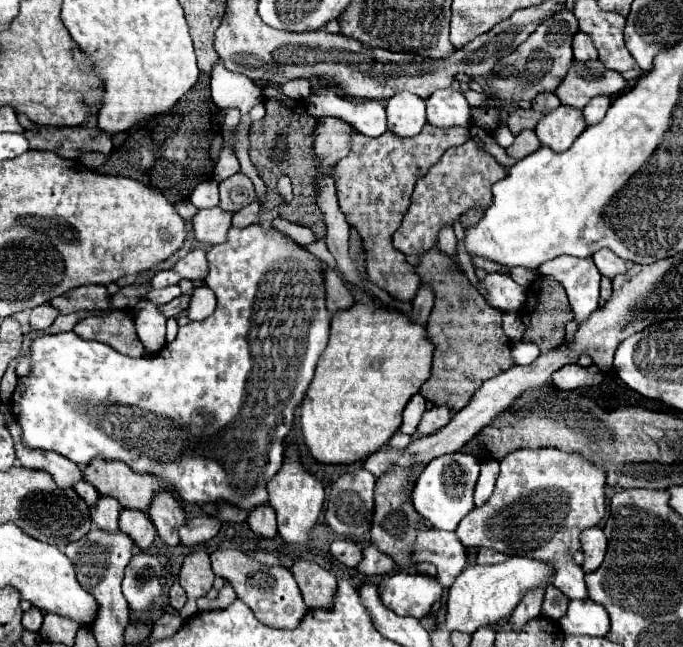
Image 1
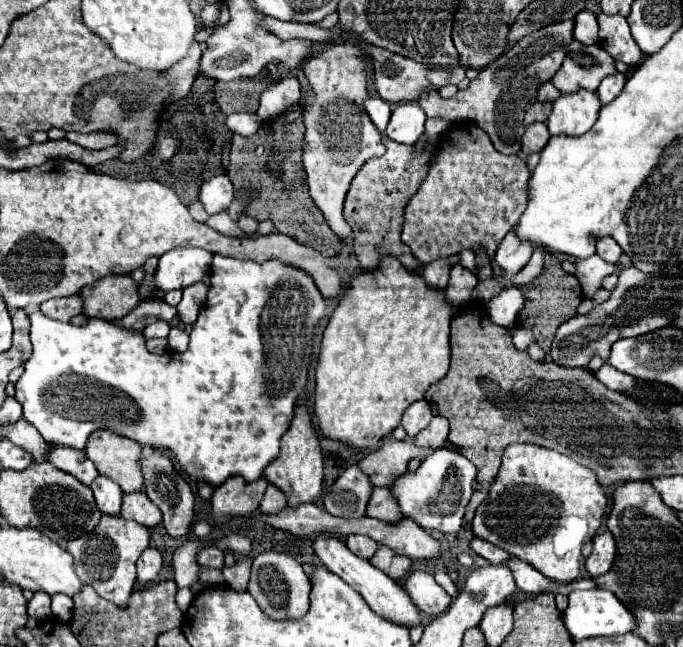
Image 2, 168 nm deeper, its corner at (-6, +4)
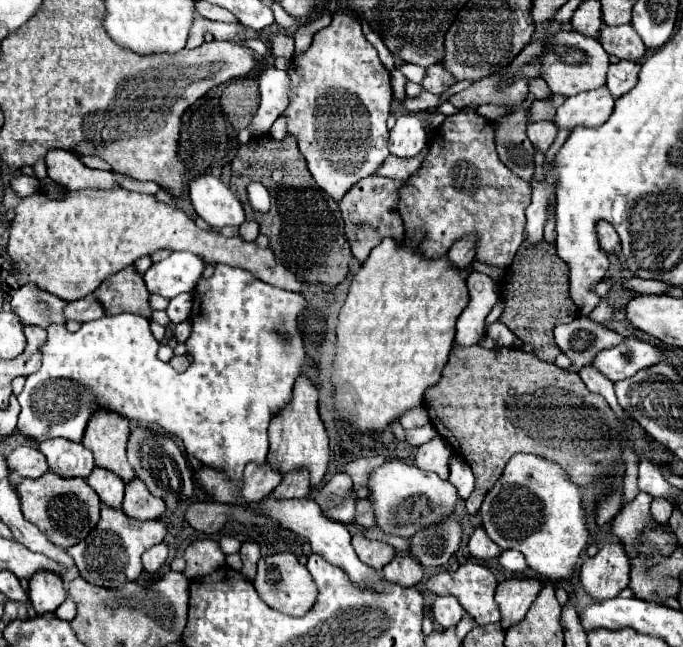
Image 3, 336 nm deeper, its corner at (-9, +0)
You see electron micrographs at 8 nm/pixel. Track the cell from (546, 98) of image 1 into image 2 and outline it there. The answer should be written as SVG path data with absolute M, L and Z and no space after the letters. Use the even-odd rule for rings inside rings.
M551 81L543 83L543 85L539 87L539 91L537 91L537 99L539 99L539 101L555 101L559 95L561 95L561 93L555 89L555 85L553 85Z

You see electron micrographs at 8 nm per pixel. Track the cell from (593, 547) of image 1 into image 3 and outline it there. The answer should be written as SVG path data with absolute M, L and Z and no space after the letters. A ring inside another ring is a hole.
M620 543L604 545L596 557L590 557L580 567L580 581L592 599L616 597L628 585L628 557Z

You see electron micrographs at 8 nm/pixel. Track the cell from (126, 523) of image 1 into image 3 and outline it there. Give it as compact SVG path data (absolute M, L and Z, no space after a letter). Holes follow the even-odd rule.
M134 479L126 485L122 511L130 515L132 519L152 521L152 519L158 519L166 511L166 505L162 499L150 495L148 487L140 479Z

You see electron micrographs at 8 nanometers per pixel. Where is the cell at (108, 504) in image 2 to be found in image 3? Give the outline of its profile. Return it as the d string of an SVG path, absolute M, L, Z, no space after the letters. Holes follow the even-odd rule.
M96 467L94 473L86 479L86 483L98 493L100 501L112 509L120 509L122 507L122 499L124 499L124 481L120 477L116 477L114 473Z

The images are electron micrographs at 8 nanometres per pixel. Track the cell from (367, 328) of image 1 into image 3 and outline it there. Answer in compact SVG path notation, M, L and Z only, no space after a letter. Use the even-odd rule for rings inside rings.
M386 237L352 277L348 297L336 325L336 353L330 381L334 385L334 409L342 421L360 433L382 433L390 423L424 403L424 391L442 377L454 345L456 319L468 303L466 273L454 269L446 257L428 261L416 255L414 245L398 245Z

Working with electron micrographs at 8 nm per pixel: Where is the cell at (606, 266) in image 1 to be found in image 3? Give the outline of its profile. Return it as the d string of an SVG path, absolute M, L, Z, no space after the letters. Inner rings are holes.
M598 221L596 229L598 229L600 247L602 247L606 253L614 253L616 247L620 245L620 239L618 239L614 227L610 227L610 223L606 223L606 221Z

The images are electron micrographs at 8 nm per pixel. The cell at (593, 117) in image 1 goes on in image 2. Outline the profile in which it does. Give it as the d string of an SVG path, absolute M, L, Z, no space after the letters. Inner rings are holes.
M623 73L607 75L607 77L601 81L599 89L597 89L601 103L603 103L603 105L611 103L611 101L613 101L613 99L615 99L615 97L617 97L621 91L623 91L623 85L625 85L625 81L627 81L627 77L625 77Z

